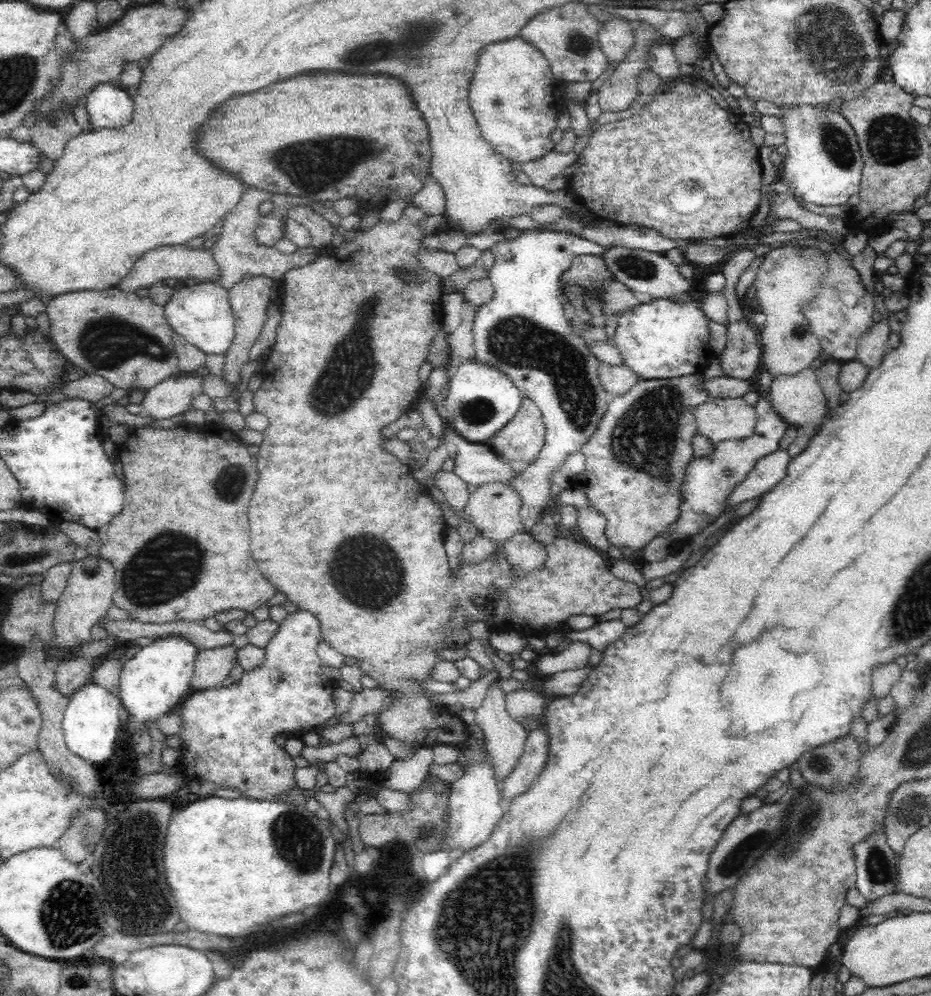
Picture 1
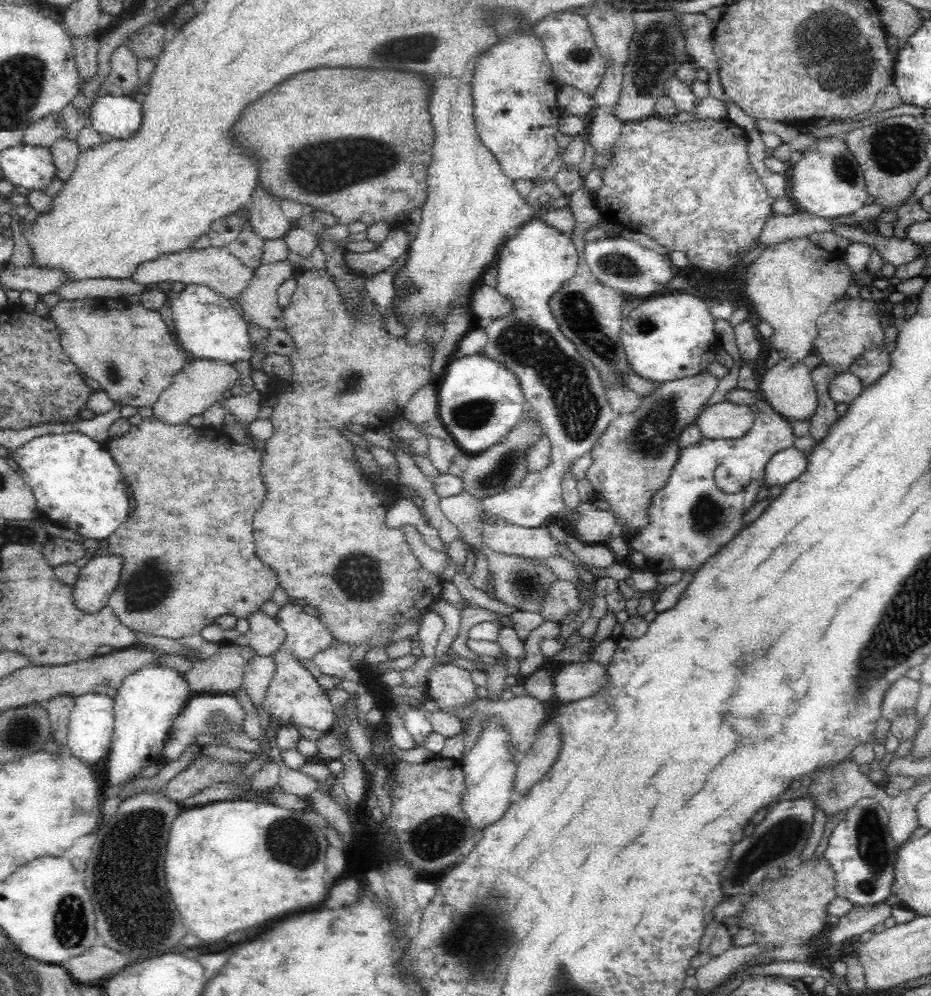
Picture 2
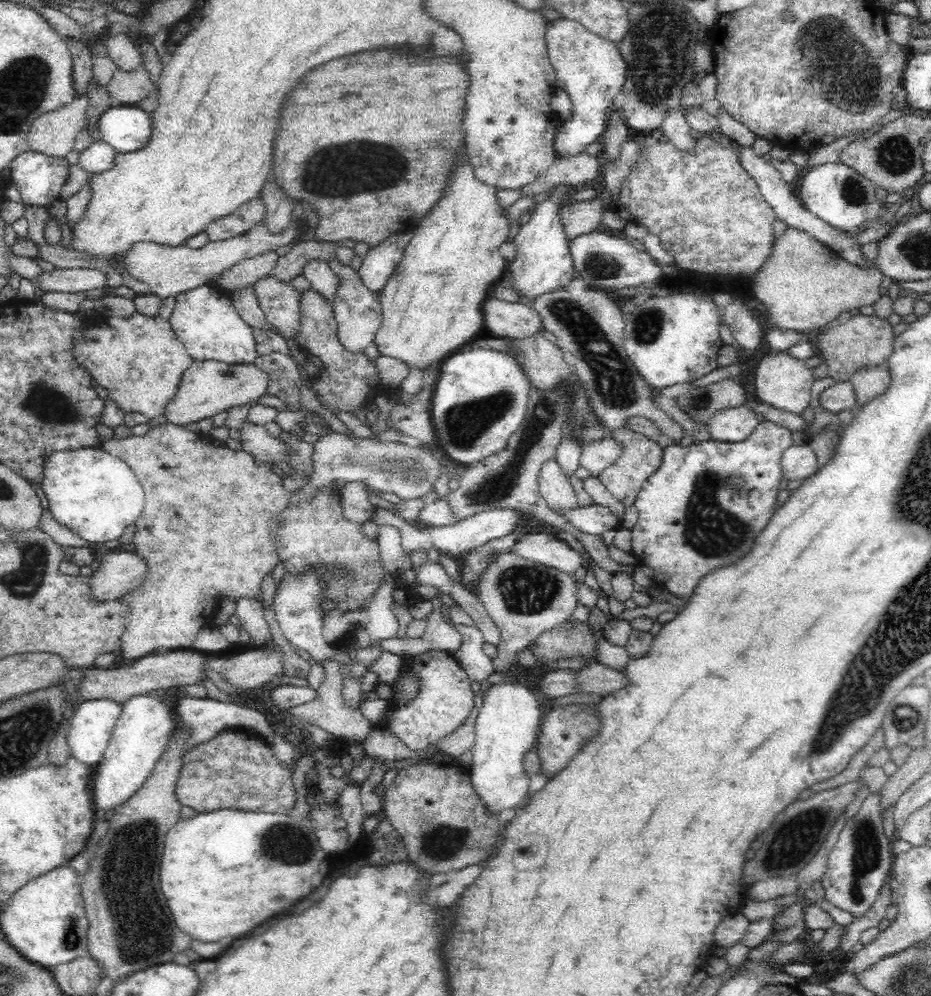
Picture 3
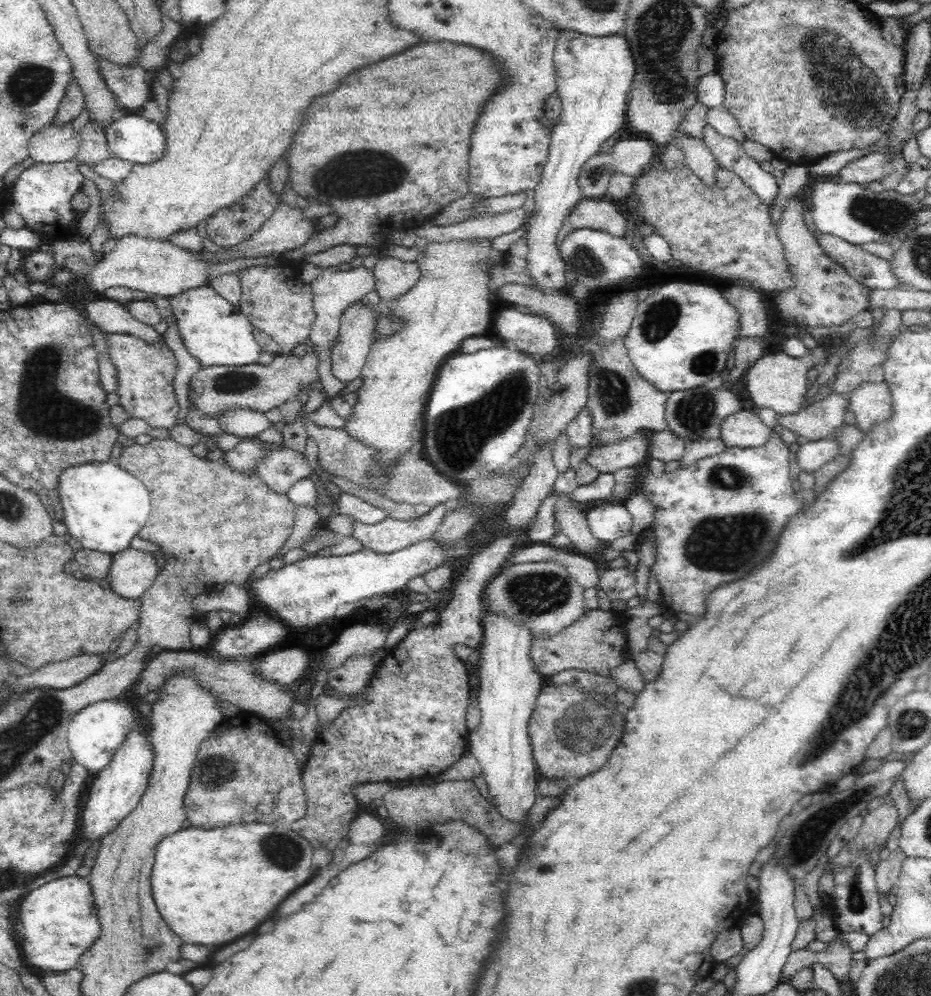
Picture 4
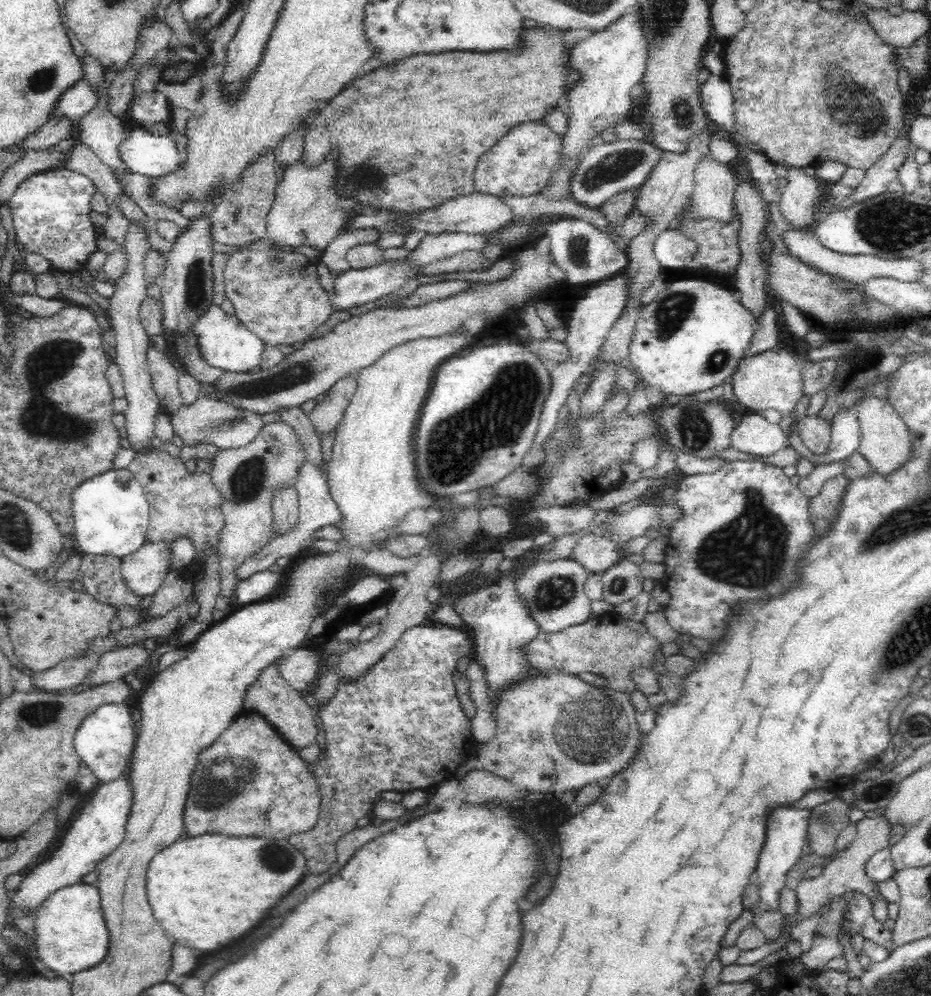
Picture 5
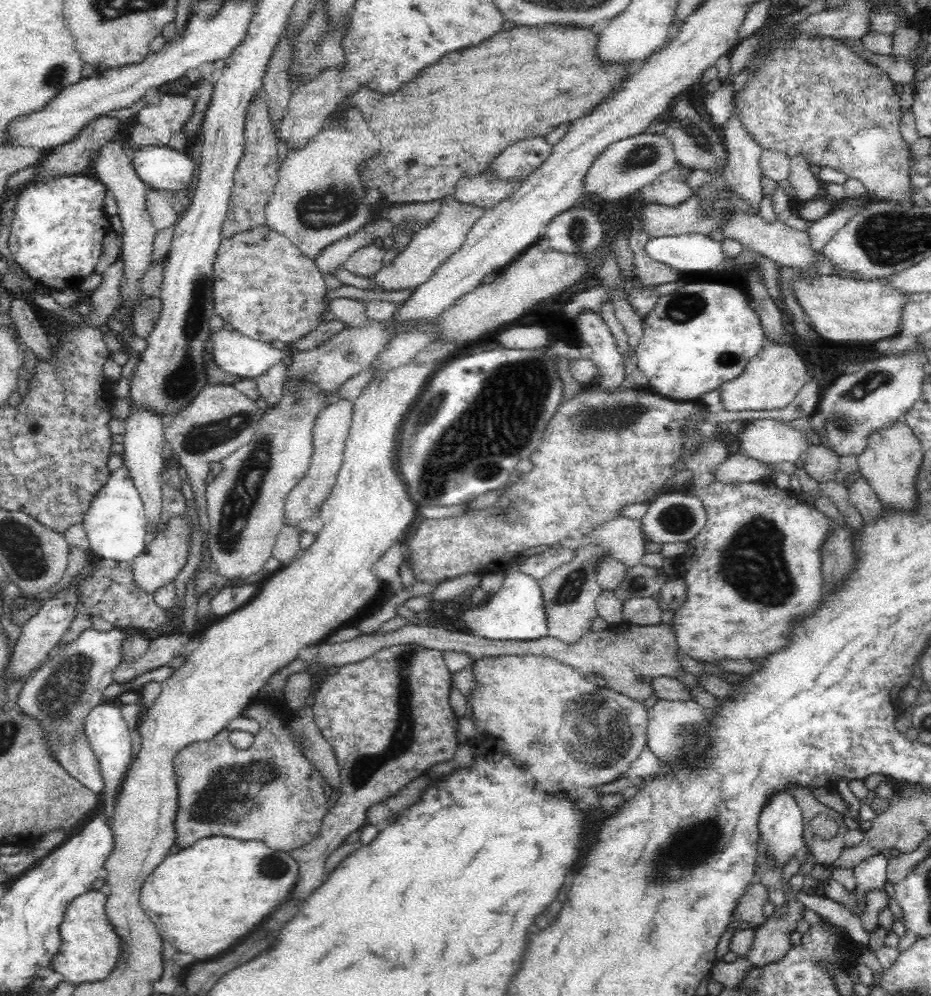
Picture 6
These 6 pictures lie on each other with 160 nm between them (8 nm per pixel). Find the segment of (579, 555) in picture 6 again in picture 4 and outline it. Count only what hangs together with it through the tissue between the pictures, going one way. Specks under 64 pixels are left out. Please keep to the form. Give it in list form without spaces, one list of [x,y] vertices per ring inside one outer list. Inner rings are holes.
[[[553,562],[511,563],[500,574],[489,579],[483,590],[483,602],[492,614],[499,614],[516,626],[527,628],[532,637],[554,637],[562,628],[582,618],[584,587],[562,566]]]

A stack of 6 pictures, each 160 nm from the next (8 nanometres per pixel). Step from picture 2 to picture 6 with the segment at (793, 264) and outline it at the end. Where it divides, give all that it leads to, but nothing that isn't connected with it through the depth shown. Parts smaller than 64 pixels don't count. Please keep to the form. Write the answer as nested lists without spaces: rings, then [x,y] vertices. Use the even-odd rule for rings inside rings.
[[[797,154],[796,157],[791,159],[791,168],[787,180],[796,190],[798,202],[808,202],[808,199],[818,196],[820,180],[810,170],[810,162],[804,158],[804,154]]]

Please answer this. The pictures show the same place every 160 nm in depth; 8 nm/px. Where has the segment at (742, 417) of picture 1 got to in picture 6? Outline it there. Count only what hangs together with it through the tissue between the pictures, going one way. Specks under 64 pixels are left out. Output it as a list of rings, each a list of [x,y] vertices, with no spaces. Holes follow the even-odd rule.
[[[755,420],[750,426],[744,425],[744,430],[740,438],[740,450],[744,454],[763,462],[766,465],[784,464],[790,462],[794,464],[799,458],[804,456],[804,452],[809,449],[807,434],[796,428],[791,428],[784,421]]]

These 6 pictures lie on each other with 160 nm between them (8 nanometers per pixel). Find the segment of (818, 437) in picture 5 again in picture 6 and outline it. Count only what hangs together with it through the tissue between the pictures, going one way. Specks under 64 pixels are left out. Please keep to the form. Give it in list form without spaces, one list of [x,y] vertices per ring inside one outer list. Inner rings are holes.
[[[810,444],[804,452],[803,468],[812,480],[818,484],[822,482],[836,481],[836,473],[839,469],[839,455],[832,449],[822,445]]]

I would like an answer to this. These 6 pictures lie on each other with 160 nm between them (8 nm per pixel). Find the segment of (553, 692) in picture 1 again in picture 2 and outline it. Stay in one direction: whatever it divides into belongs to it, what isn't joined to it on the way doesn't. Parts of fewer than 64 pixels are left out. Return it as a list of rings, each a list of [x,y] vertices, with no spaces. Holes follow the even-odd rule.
[[[575,662],[558,668],[554,674],[554,695],[565,703],[594,694],[605,685],[604,665],[590,662]]]

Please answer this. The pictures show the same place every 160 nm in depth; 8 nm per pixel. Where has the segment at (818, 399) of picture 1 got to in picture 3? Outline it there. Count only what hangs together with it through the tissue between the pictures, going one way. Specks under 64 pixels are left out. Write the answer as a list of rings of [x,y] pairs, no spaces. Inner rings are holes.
[[[774,352],[766,355],[756,370],[756,396],[760,402],[764,402],[778,409],[784,409],[799,417],[811,399],[811,388],[814,384],[814,376],[810,368],[806,368],[805,360],[793,358],[787,352]]]

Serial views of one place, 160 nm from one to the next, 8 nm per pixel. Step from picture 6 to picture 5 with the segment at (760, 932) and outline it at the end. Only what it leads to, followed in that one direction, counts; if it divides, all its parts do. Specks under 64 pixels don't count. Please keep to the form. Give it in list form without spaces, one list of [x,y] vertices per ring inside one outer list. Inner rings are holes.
[[[882,816],[875,818],[864,817],[856,822],[856,828],[857,835],[854,842],[850,843],[850,846],[848,846],[842,854],[838,852],[832,858],[832,864],[830,864],[828,868],[824,868],[822,876],[818,876],[818,878],[814,879],[802,880],[794,889],[793,892],[796,893],[797,910],[792,915],[787,915],[789,922],[784,923],[776,939],[782,941],[778,950],[786,953],[787,961],[790,961],[792,958],[798,958],[803,953],[800,944],[790,937],[791,927],[800,921],[810,919],[831,900],[838,898],[837,896],[843,897],[844,894],[852,891],[866,895],[868,901],[873,906],[877,902],[878,892],[876,892],[876,886],[873,886],[866,877],[865,865],[876,852],[889,847],[888,840],[890,837],[890,829],[888,829],[886,819],[882,819]],[[838,854],[840,854],[840,856],[838,856]],[[836,856],[838,856],[838,858],[836,858]]]

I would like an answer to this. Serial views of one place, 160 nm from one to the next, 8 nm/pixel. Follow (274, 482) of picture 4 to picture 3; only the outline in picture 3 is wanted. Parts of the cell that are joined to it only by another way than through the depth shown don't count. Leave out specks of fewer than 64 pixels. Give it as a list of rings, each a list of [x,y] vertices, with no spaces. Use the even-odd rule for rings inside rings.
[[[246,416],[246,420],[240,422],[240,433],[242,433],[242,449],[246,449],[254,457],[266,461],[274,470],[275,466],[285,459],[283,456],[285,446],[278,443],[278,438],[269,437],[264,426],[253,424],[250,417]]]

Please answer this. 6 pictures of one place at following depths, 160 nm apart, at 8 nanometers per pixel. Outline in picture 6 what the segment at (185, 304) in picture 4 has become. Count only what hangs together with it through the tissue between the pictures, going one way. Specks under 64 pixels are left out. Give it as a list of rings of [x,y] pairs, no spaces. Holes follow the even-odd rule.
[[[229,328],[215,333],[212,342],[214,362],[222,371],[242,380],[260,378],[273,366],[286,362],[286,354],[282,350]]]

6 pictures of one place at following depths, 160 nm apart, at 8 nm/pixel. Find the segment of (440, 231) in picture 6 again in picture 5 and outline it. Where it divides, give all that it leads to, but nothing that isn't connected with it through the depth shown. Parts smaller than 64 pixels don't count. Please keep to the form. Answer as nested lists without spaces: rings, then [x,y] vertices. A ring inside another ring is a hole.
[[[442,232],[436,234],[426,234],[420,244],[416,246],[404,260],[385,260],[378,266],[371,266],[362,270],[348,269],[346,272],[339,273],[338,277],[329,284],[333,287],[334,294],[329,294],[332,308],[337,311],[338,308],[352,308],[352,306],[360,306],[365,308],[370,304],[374,304],[375,300],[389,295],[390,293],[399,291],[404,283],[412,277],[421,274],[421,270],[438,260],[450,258],[464,252],[464,250],[482,251],[484,246],[484,238],[474,237],[462,232]]]

